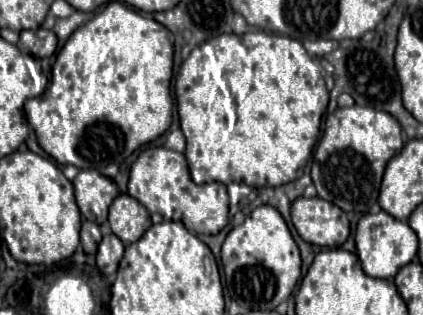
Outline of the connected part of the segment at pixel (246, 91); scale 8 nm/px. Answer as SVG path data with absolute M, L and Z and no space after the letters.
M258 30L244 34L242 42L250 56L240 56L238 34L222 34L196 46L184 60L174 85L179 122L186 139L184 155L196 184L214 180L222 184L244 182L248 186L282 186L300 176L317 144L320 120L328 106L322 66L318 58L306 52L302 42L282 34Z

